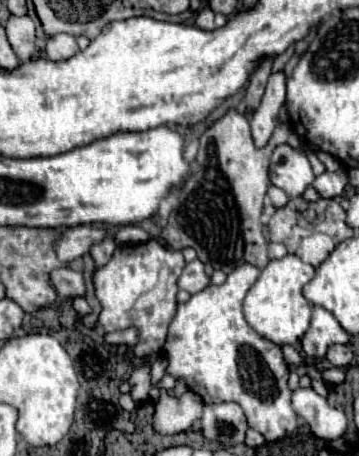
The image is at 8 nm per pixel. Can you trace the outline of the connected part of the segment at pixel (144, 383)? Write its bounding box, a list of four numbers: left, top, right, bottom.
[128,363,152,403]

